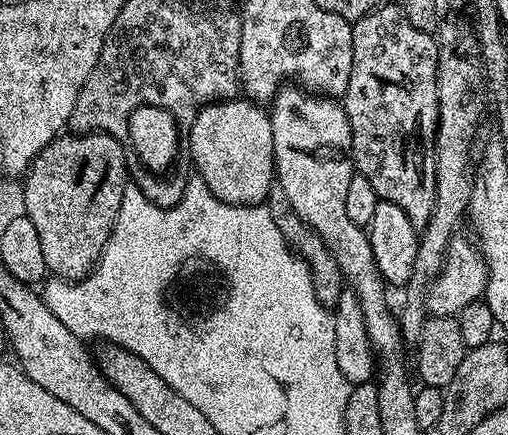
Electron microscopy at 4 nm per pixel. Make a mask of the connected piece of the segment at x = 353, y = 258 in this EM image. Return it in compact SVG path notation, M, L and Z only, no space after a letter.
M289 83L277 90L277 96L271 102L269 118L273 132L273 167L276 188L281 189L283 195L287 195L287 203L291 203L295 215L299 215L303 223L312 227L319 235L319 239L327 243L331 255L335 255L335 263L339 263L342 278L363 307L363 319L367 323L367 335L373 344L374 354L399 352L403 349L401 329L394 310L389 310L389 301L385 298L387 286L381 280L379 271L375 267L369 234L362 226L351 223L347 215L347 187L351 184L355 166L351 160L353 132L344 108L336 100L314 95L296 84Z

